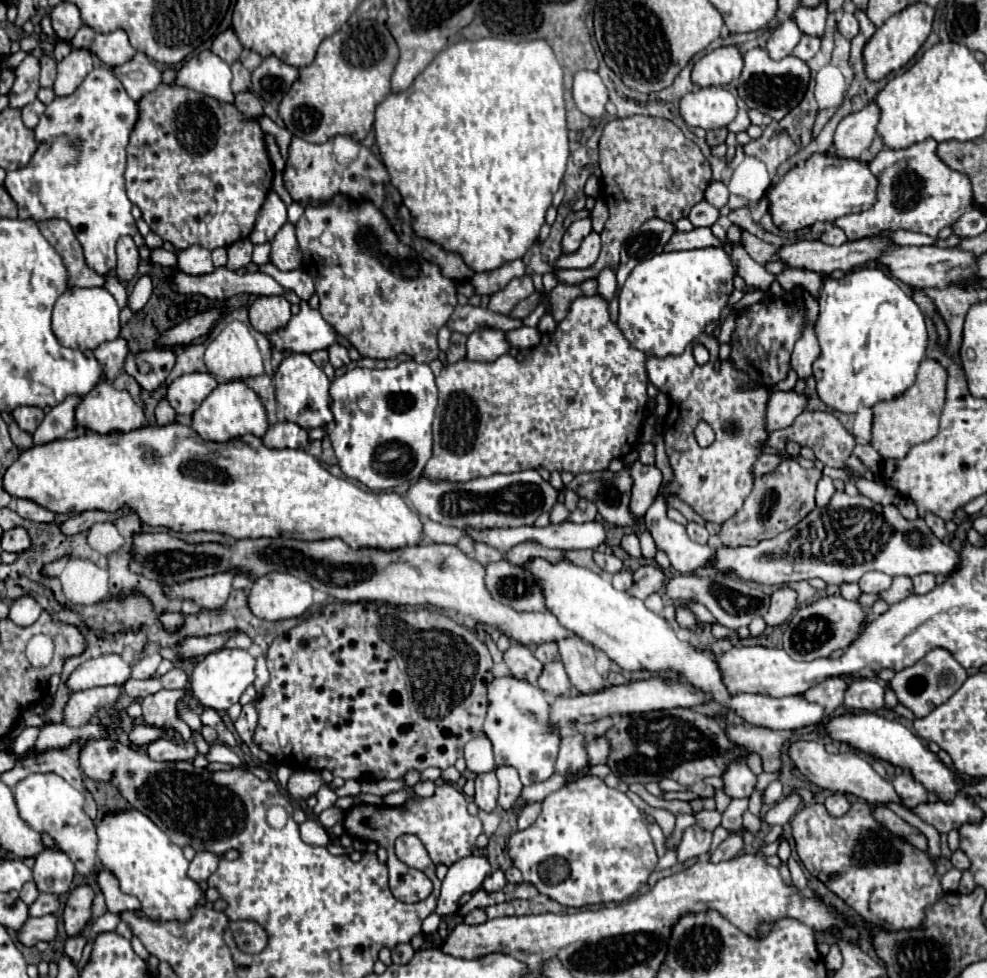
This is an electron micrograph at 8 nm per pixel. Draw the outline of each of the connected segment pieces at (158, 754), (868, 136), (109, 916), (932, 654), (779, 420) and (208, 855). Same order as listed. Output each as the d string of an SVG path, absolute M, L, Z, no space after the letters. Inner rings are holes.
M158 738L154 742L148 744L148 754L150 758L154 760L160 760L160 762L178 762L178 760L194 760L198 750L194 744L178 744L174 740L166 740L166 738Z
M876 102L870 106L862 108L860 112L854 112L846 116L834 134L834 148L838 158L860 158L862 150L870 148L874 136L876 136L876 126L880 120L880 108Z
M106 912L106 914L102 914L100 918L96 918L96 920L94 920L94 924L92 924L92 932L94 932L94 934L102 934L102 932L112 932L112 930L116 930L118 922L120 922L118 914Z
M932 648L922 660L918 660L914 666L896 672L896 676L892 678L890 686L896 692L900 704L904 704L906 708L910 708L916 718L922 718L926 714L930 714L936 706L944 704L968 678L968 674L958 660L952 656L950 650L946 648Z
M794 390L772 392L770 404L766 410L766 430L774 432L790 426L806 410L806 404L808 404L806 394L798 394Z
M198 852L190 862L188 878L192 878L198 884L204 884L216 870L216 866L218 866L218 856L214 856L212 852Z

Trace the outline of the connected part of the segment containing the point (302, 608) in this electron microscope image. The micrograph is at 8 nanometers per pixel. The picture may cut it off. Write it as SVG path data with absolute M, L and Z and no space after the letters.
M270 572L250 590L250 610L264 620L298 618L312 606L314 588L296 576Z

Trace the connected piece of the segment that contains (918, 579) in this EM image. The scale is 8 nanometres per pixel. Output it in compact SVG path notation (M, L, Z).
M922 574L922 576L914 576L914 594L926 594L936 586L936 578L930 574Z

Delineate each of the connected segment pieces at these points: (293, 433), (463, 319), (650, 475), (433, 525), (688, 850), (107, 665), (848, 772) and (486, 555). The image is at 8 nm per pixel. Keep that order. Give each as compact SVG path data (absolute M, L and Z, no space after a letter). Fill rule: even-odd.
M278 422L272 424L262 442L268 448L306 448L308 446L308 432L294 422Z
M456 306L454 314L450 316L450 320L446 322L446 326L454 332L462 332L462 334L472 334L478 328L498 328L504 332L516 330L522 326L522 320L504 316L504 314L496 314L488 308L480 308L480 306Z
M642 462L630 464L630 476L632 476L632 498L630 498L630 512L634 518L642 518L650 504L654 502L654 496L662 484L662 472L656 466L646 466Z
M424 520L424 532L426 532L426 542L436 542L436 544L458 544L458 540L462 536L466 536L466 532L462 532L460 528L452 528L452 526L442 526L438 522L432 520Z
M690 826L690 828L686 828L686 832L682 836L682 842L676 850L676 858L678 858L678 862L686 862L690 858L704 856L704 854L708 854L710 844L712 844L712 832L706 832L698 826Z
M104 654L98 658L90 658L84 664L80 664L66 680L66 686L70 692L80 692L80 690L88 690L88 688L96 688L96 686L118 686L124 684L130 678L130 670L132 664L124 662L118 654Z
M794 740L788 746L788 756L796 764L798 772L804 774L812 784L832 790L832 792L842 792L842 794L852 794L856 798L866 800L868 804L888 804L890 800L900 802L892 784L886 782L876 774L876 770L856 752L844 752L844 754L828 754L824 750L822 742L814 740Z
M476 542L476 556L474 556L482 566L488 566L490 562L496 562L502 558L502 552L484 544L484 542Z

